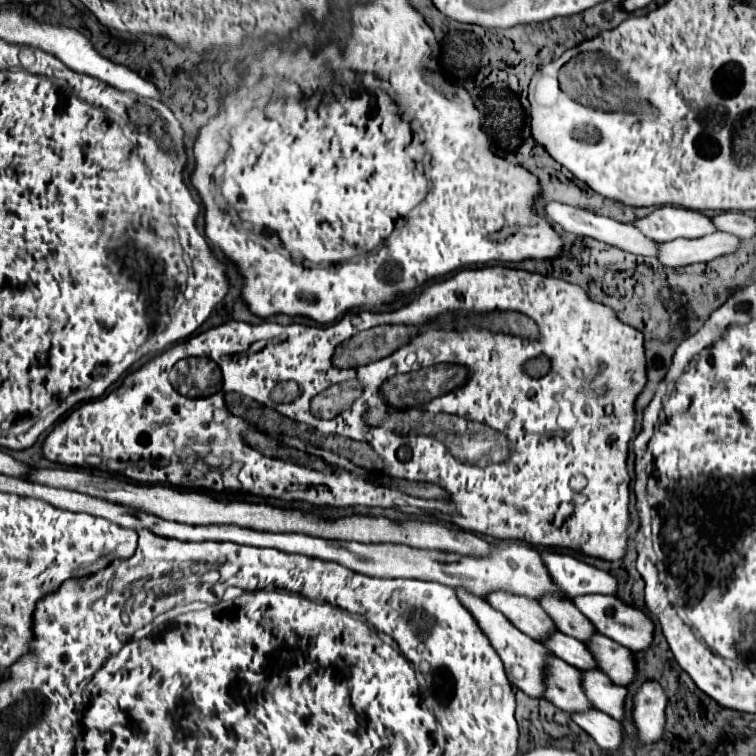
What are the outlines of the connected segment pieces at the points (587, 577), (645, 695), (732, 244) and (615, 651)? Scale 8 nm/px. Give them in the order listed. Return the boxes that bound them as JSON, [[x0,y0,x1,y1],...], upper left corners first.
[[542,553,618,599],[632,681,668,745],[658,233,742,267],[588,635,636,685]]

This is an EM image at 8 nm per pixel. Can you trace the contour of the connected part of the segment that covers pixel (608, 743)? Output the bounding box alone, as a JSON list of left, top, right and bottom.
[572,709,624,751]

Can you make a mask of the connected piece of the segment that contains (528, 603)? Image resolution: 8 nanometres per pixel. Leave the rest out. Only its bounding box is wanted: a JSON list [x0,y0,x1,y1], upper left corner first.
[488,591,558,641]

